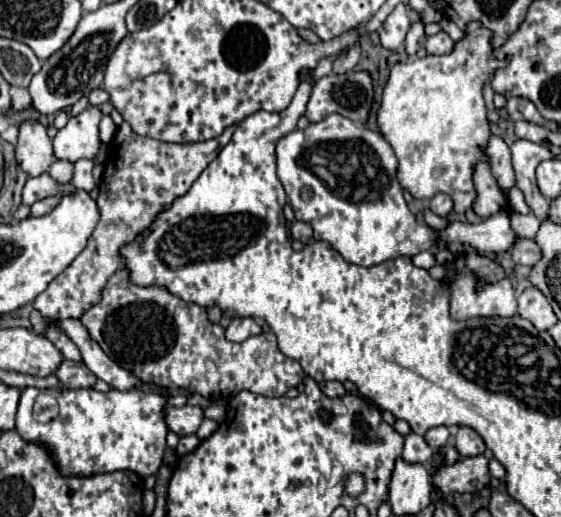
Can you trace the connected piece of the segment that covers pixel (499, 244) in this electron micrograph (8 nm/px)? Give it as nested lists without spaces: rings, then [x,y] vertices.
[[[499,211],[497,215],[471,225],[471,223],[461,223],[461,221],[453,221],[443,233],[443,239],[447,239],[449,243],[465,243],[471,245],[475,251],[479,251],[481,255],[497,255],[497,253],[505,253],[513,247],[513,243],[519,239],[517,233],[511,227],[511,219],[507,213]]]

